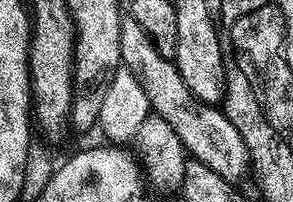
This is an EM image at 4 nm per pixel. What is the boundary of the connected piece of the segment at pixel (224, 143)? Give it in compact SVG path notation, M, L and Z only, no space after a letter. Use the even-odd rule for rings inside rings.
M130 16L121 21L120 56L122 63L142 85L150 109L160 118L167 120L171 128L175 128L175 134L179 136L180 142L185 145L186 153L194 161L207 164L212 171L223 176L225 182L236 183L244 173L248 173L251 163L247 146L239 130L231 124L230 118L220 107L200 103L194 98L183 82L176 63L162 56L145 30Z

